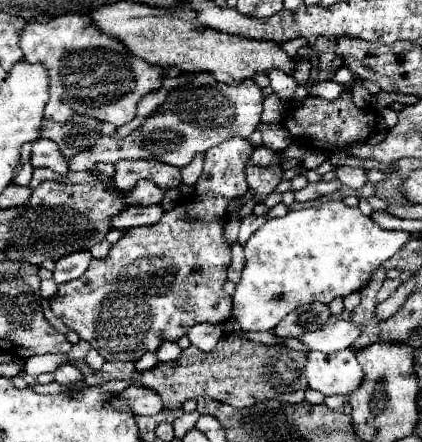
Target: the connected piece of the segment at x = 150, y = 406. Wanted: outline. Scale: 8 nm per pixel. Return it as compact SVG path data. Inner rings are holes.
M128 387L120 393L116 393L116 397L112 395L110 399L112 399L112 407L128 409L136 415L156 415L164 409L160 397L156 397L156 393L152 393L152 389Z

